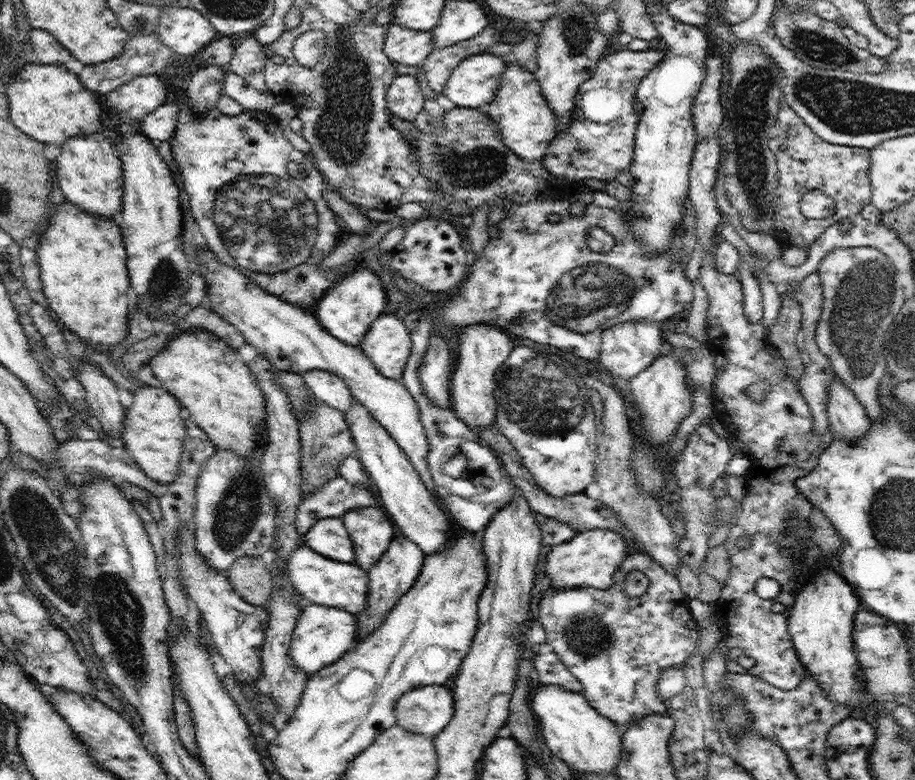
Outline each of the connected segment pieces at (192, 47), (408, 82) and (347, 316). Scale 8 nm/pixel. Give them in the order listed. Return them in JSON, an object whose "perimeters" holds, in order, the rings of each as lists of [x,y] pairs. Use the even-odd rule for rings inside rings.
{"perimeters":[[[[172,4],[160,11],[155,32],[164,46],[187,58],[219,37],[210,20],[200,11]]],[[[397,75],[386,94],[387,106],[392,114],[413,121],[424,108],[424,94],[414,75]]],[[[362,268],[346,274],[318,302],[316,319],[325,332],[350,346],[360,347],[370,326],[383,314],[389,294],[375,271]]]]}

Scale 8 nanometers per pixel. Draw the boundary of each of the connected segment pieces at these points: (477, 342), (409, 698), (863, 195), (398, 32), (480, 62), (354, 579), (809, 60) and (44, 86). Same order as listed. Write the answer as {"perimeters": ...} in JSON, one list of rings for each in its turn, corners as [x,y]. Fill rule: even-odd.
{"perimeters":[[[[488,324],[469,325],[460,336],[458,358],[452,370],[451,408],[456,413],[456,416],[463,420],[470,429],[486,431],[495,426],[497,408],[494,392],[496,386],[498,386],[495,375],[513,351],[514,344],[510,340],[512,340],[512,336],[506,330],[497,325]]],[[[433,683],[403,694],[396,704],[396,724],[429,737],[442,732],[454,716],[452,690]]],[[[782,102],[779,106],[775,127],[776,136],[772,136],[772,140],[769,140],[769,144],[774,146],[772,151],[778,156],[788,154],[788,166],[780,168],[780,172],[788,172],[788,178],[780,178],[780,220],[776,208],[775,237],[784,248],[794,246],[807,250],[827,226],[846,216],[859,214],[863,207],[871,202],[870,149],[826,142],[796,114],[787,102]],[[810,188],[820,188],[835,200],[835,213],[832,216],[823,220],[809,220],[802,215],[800,198]]],[[[396,24],[387,27],[383,51],[392,62],[408,66],[421,65],[433,51],[431,31],[415,31]]],[[[480,53],[466,57],[450,74],[443,94],[459,107],[486,109],[496,97],[505,57]]],[[[298,546],[288,564],[286,564],[290,581],[306,603],[316,603],[327,607],[343,608],[346,612],[360,614],[366,610],[368,600],[368,574],[358,564],[332,560],[314,552],[311,548]]],[[[778,3],[772,20],[771,27],[774,34],[780,38],[783,46],[794,52],[802,62],[812,66],[822,66],[824,69],[843,69],[853,73],[879,73],[886,69],[888,58],[878,58],[869,49],[861,49],[853,45],[845,37],[842,28],[836,21],[826,20],[820,15],[814,14],[810,9],[794,11],[788,9],[786,4]]],[[[30,62],[20,68],[18,78],[12,80],[12,84],[6,86],[6,94],[10,100],[10,118],[14,126],[18,126],[26,136],[44,142],[44,144],[56,144],[62,146],[66,140],[74,136],[93,135],[94,132],[102,132],[104,125],[100,121],[100,102],[86,86],[80,82],[78,76],[70,72],[65,65],[46,64],[40,66],[40,62]]]]}

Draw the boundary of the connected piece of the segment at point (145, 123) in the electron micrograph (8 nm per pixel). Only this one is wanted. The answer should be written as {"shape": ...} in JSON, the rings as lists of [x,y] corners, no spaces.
{"shape":[[[176,101],[165,102],[142,118],[140,132],[156,146],[164,140],[170,141],[178,127],[178,111],[179,105]]]}

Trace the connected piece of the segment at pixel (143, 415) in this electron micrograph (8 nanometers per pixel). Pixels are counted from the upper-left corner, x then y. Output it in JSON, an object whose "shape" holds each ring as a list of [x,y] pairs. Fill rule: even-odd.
{"shape":[[[140,388],[133,396],[134,402],[130,410],[126,410],[122,438],[124,447],[131,452],[134,461],[148,477],[163,484],[174,482],[180,472],[182,446],[189,423],[185,414],[182,414],[184,408],[178,404],[178,399],[160,388]]]}

